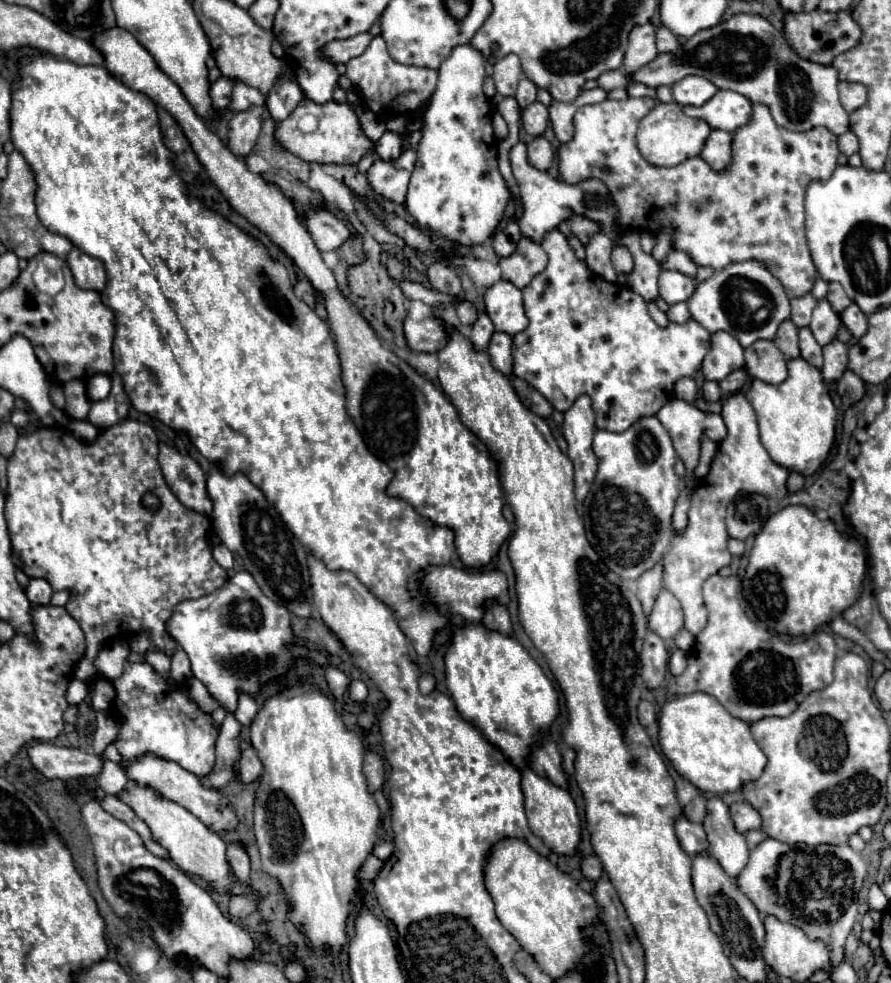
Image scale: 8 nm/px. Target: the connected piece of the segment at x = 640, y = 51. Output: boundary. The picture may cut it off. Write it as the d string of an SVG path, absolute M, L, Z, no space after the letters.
M652 23L636 25L630 31L630 43L628 51L624 55L624 71L632 73L644 65L648 65L652 59L656 59L656 27Z

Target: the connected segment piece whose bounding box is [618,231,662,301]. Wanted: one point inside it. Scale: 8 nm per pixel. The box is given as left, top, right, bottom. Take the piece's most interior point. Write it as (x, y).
(644, 278)

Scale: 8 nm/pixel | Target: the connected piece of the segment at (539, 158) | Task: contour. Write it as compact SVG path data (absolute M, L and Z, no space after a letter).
M536 137L532 143L528 143L528 161L536 169L542 169L542 171L550 169L554 161L554 149L550 141L546 141L544 137Z

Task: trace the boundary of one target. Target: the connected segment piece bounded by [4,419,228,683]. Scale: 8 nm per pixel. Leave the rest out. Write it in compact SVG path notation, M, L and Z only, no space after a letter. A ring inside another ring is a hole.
M124 419L122 423L106 429L100 433L100 437L94 443L86 443L76 439L70 431L66 429L58 429L58 427L38 427L36 431L22 435L18 439L16 451L8 457L8 491L6 491L6 523L8 523L8 535L10 535L10 543L12 543L12 561L18 569L22 569L28 579L46 579L50 583L50 587L54 591L62 591L62 589L70 589L72 597L66 605L66 611L78 621L78 625L82 627L84 635L86 635L86 653L80 659L80 663L76 665L76 679L90 683L92 679L96 679L96 669L94 669L94 657L98 655L100 647L110 641L112 637L116 637L116 631L150 631L150 649L152 651L162 651L166 655L172 655L176 643L170 639L170 635L166 633L166 621L170 619L174 607L180 601L186 599L198 599L202 595L208 595L212 591L216 591L218 587L222 587L228 579L226 571L212 559L210 553L210 545L208 545L208 531L210 531L210 519L202 513L196 513L188 507L184 507L176 495L170 491L170 487L166 485L162 471L158 467L158 437L154 433L154 429L142 421L136 419ZM146 493L154 493L160 499L160 507L148 509L142 505L142 497Z

